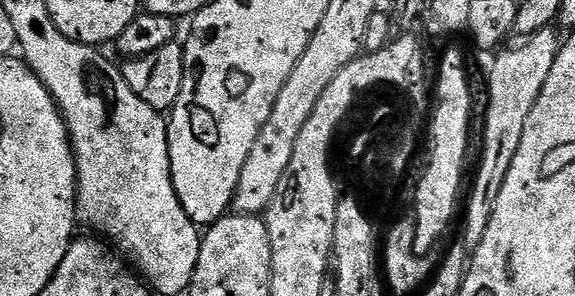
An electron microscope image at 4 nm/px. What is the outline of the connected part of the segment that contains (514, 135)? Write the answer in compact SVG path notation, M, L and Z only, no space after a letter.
M547 27L542 32L524 37L520 41L522 44L517 44L514 48L506 47L496 53L497 61L489 72L489 109L485 112L485 153L481 156L481 169L477 172L477 181L474 182L473 193L469 196L469 209L465 212L463 240L470 249L477 248L483 234L487 234L487 222L491 222L493 207L499 198L499 190L503 190L507 170L511 170L515 150L519 150L527 114L531 114L547 82L547 74L551 74L551 66L555 66L559 39L557 40L553 31L552 27Z

